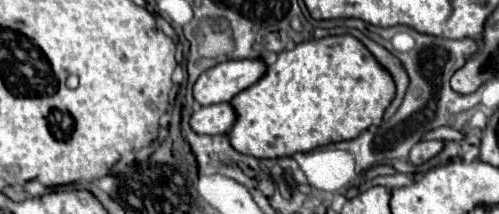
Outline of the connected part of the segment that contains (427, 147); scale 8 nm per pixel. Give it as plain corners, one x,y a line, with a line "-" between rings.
430,140
430,142
418,142
412,150
410,150
410,162
412,164
416,164
416,166
420,166
420,164
424,164
424,162
428,162
432,156
436,156
440,150
444,148
444,142
440,142
440,140

